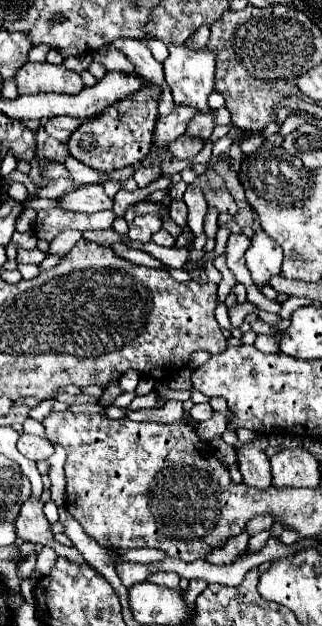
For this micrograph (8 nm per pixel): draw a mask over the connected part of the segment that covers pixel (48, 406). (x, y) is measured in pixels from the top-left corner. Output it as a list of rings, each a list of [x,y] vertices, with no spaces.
[[[54,399],[42,401],[36,408],[30,410],[29,416],[42,422],[51,413],[54,402]]]

